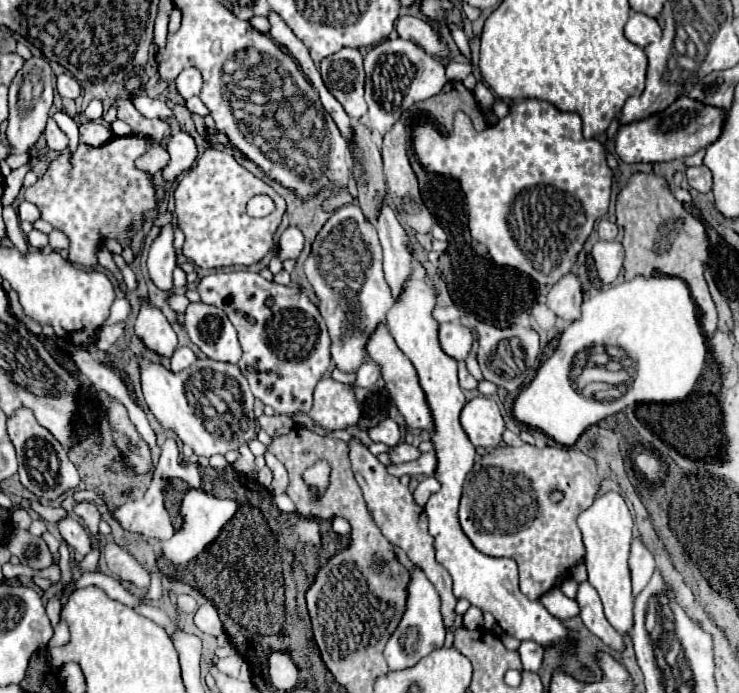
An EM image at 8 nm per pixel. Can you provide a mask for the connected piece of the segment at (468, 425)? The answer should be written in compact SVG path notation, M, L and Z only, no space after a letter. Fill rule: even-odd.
M474 397L468 401L460 413L460 423L476 447L494 449L502 441L504 421L496 401L488 397Z

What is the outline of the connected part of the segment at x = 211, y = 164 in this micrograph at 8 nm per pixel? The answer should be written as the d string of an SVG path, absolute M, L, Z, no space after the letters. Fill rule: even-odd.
M206 149L196 159L192 169L178 181L174 199L174 215L186 235L182 253L188 261L202 269L252 265L260 261L274 247L274 233L286 211L284 199L270 185L254 177L230 153L218 149ZM258 193L264 193L274 201L274 215L260 219L246 215L246 203Z

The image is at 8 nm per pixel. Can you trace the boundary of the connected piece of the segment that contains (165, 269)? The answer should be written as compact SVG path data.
M164 225L158 237L150 245L148 253L148 273L156 287L162 291L172 291L172 271L176 267L176 253L172 247L172 225Z

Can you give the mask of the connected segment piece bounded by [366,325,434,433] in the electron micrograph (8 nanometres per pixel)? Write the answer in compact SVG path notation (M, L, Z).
M378 325L376 333L370 337L366 351L368 351L370 359L382 367L382 377L386 381L386 389L390 391L392 401L396 403L398 411L406 419L408 427L432 433L434 431L434 419L430 419L430 407L426 407L426 395L422 395L418 375L414 375L414 365L410 363L410 359L406 359L406 355L402 355L402 351L398 351L394 339L390 337L390 333L384 325Z

